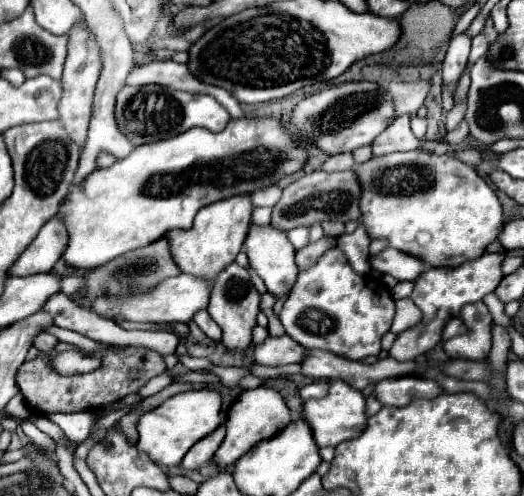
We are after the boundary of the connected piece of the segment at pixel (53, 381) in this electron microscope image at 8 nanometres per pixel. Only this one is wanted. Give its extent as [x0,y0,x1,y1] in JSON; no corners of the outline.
[17,346,165,414]

